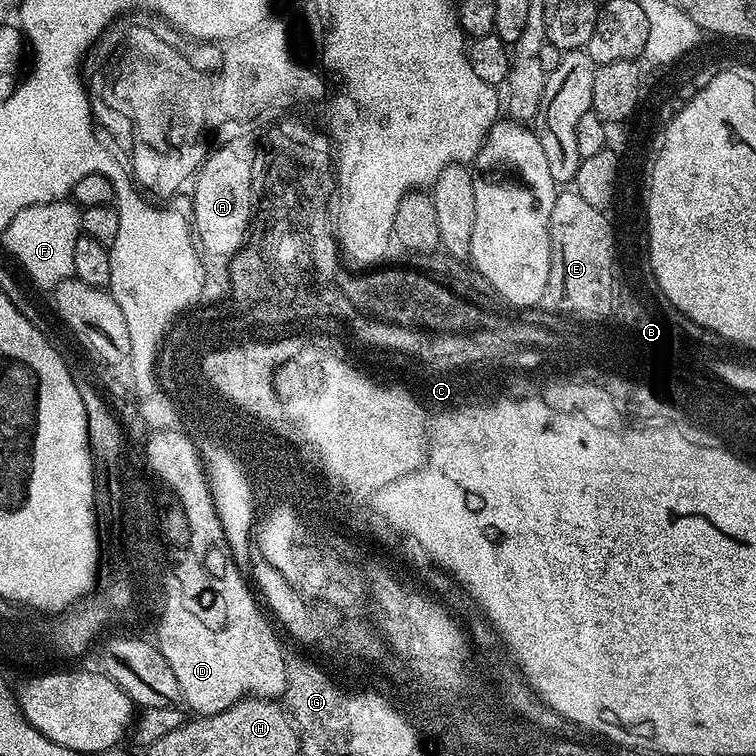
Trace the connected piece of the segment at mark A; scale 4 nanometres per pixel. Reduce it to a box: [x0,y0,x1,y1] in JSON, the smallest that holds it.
[190,138,256,308]

